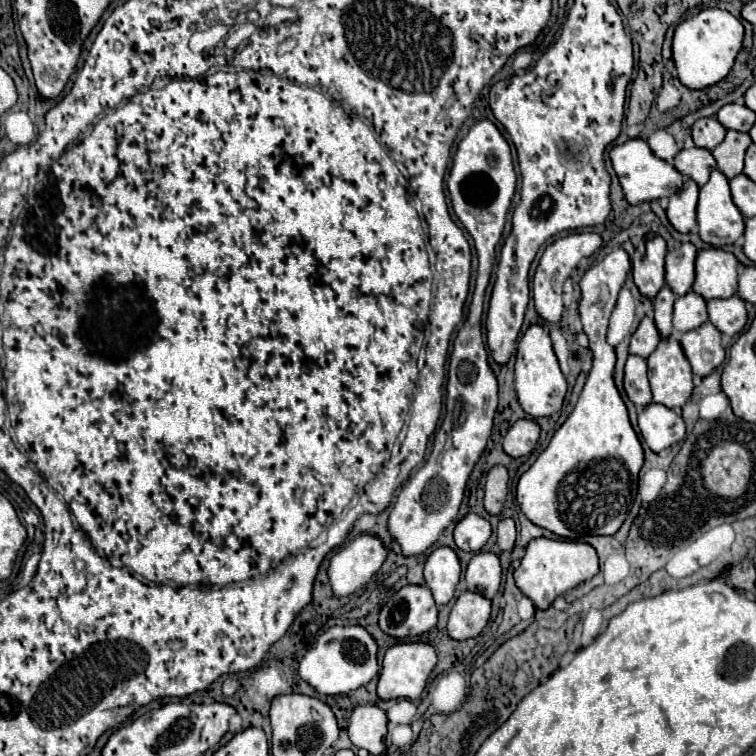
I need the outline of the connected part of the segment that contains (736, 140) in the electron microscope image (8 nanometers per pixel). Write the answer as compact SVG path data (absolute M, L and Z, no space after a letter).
M728 130L726 138L712 150L718 168L724 172L724 176L728 180L732 180L734 176L738 176L744 168L744 154L746 148L752 144L752 138L744 132L736 132L736 130Z

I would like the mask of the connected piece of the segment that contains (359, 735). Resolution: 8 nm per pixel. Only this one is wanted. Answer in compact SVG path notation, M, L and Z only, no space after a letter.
M376 704L356 706L350 716L348 736L358 748L366 748L372 754L382 754L386 750L386 712Z

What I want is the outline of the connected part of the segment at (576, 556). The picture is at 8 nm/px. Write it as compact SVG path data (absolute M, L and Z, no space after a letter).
M534 538L526 546L526 554L520 562L520 568L514 572L514 578L522 594L526 594L538 610L546 610L554 602L554 598L576 588L580 582L590 580L598 572L598 554L590 544L574 540Z

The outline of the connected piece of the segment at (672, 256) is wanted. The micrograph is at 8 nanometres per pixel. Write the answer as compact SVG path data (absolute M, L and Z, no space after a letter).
M684 242L666 254L666 284L672 286L676 296L686 294L694 284L694 260L696 246Z

